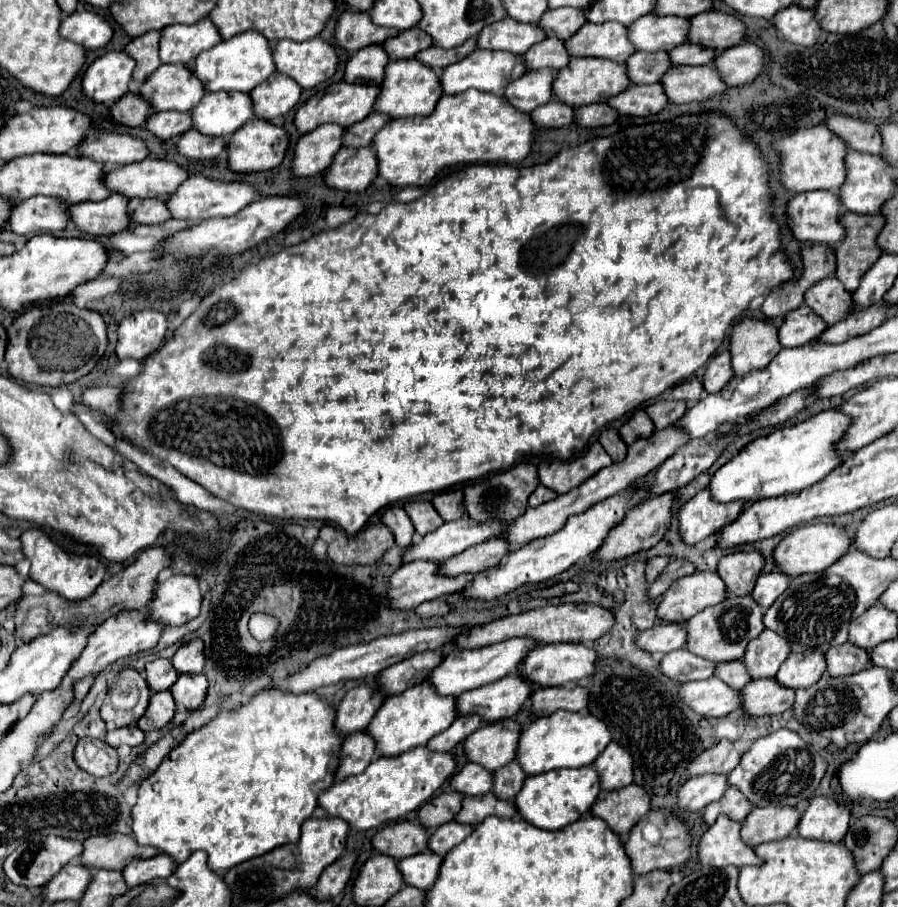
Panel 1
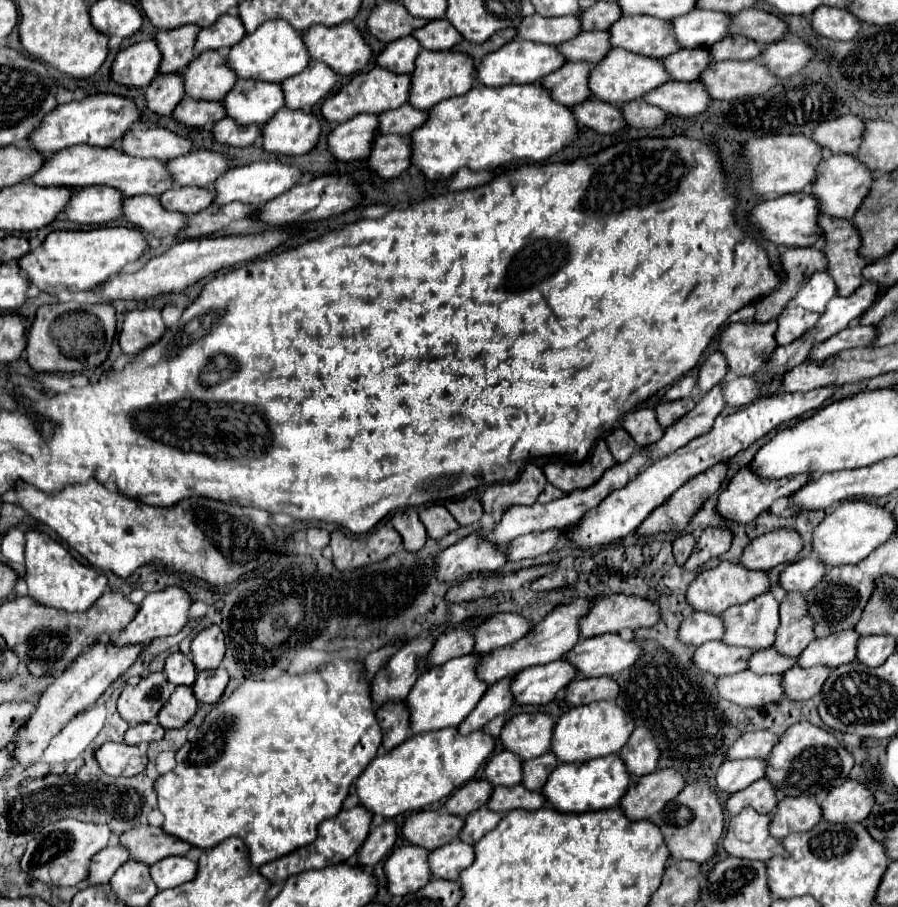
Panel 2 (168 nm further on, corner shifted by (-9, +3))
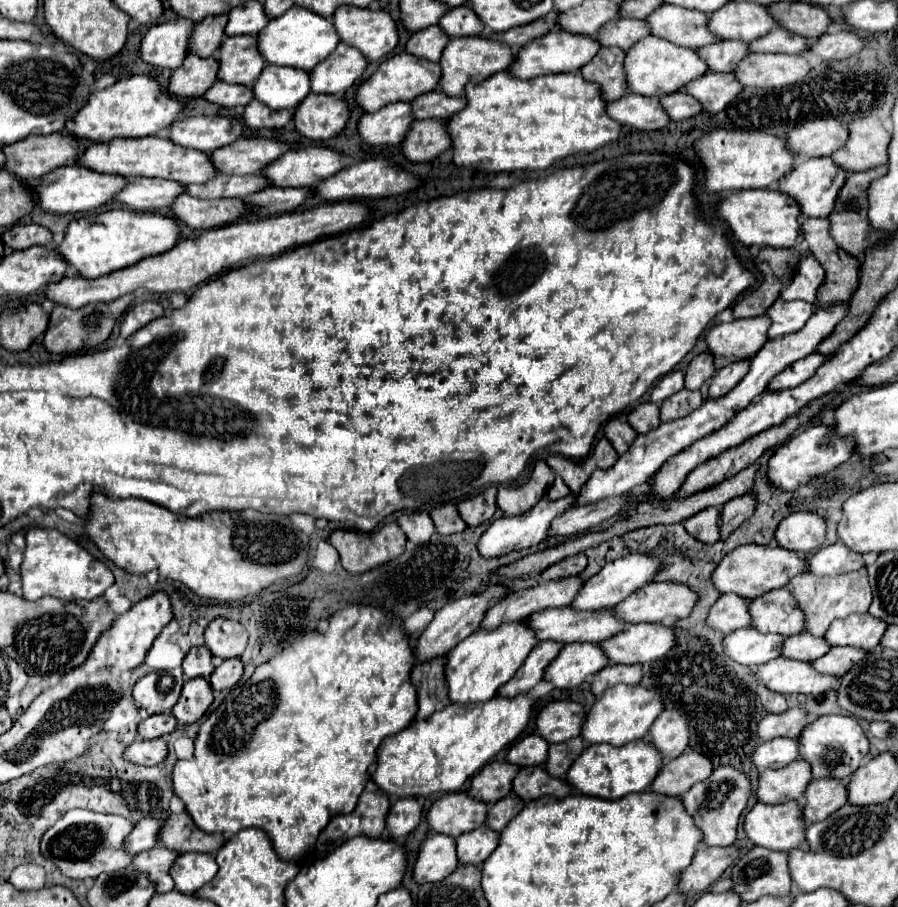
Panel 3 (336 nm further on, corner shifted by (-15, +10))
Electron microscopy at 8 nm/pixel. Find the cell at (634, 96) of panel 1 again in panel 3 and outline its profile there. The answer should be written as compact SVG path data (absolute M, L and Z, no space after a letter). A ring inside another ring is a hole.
M706 72L704 76L686 84L682 92L694 96L706 112L716 114L724 110L724 106L730 104L742 92L742 86L736 82L734 74Z

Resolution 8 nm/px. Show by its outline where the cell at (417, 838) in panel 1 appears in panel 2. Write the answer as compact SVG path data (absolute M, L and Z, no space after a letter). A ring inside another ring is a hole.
M418 811L404 821L402 835L412 845L422 845L428 851L434 851L446 843L456 841L462 827L464 819L458 815L438 811Z

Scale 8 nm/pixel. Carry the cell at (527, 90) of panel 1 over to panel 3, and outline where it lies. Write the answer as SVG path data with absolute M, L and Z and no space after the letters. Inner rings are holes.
M600 48L600 52L584 68L580 68L584 80L592 80L604 88L604 100L612 102L626 94L626 82L622 72L624 50L620 48Z

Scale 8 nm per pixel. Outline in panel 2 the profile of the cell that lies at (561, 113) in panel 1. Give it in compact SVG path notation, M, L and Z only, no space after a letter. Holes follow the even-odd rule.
M596 97L588 99L586 103L580 103L572 111L578 123L582 123L588 129L594 129L596 133L616 133L618 129L628 125L616 105L600 101Z

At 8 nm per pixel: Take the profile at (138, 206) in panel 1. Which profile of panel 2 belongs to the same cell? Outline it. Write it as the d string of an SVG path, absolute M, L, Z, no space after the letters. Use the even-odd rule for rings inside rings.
M174 187L160 195L162 205L168 211L180 211L186 215L194 215L214 203L214 191L202 189L202 187ZM212 199L212 201L208 201Z

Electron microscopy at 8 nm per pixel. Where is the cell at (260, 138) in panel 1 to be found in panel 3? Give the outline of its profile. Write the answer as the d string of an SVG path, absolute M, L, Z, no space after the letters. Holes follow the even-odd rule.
M308 94L298 104L292 120L300 136L312 142L324 142L344 130L348 116L350 110L342 98L328 94Z

